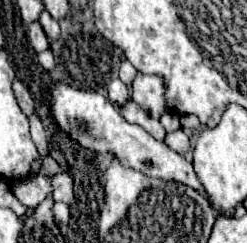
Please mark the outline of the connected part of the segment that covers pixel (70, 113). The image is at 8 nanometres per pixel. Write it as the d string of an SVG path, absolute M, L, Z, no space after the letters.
M52 81L52 85L54 87L50 91L50 115L54 123L80 147L90 149L94 153L102 153L102 155L110 153L120 163L124 163L124 167L136 169L148 177L184 183L204 195L204 189L200 187L200 181L196 179L192 163L186 161L184 155L172 151L164 141L156 141L140 125L128 123L104 95L96 91L82 91L62 81Z

